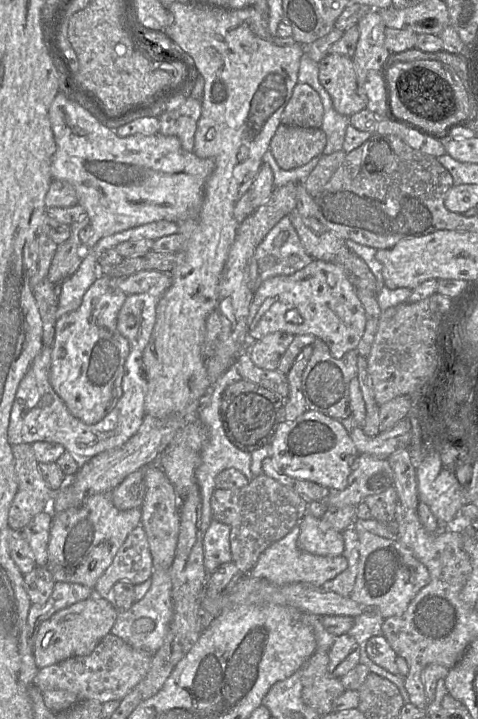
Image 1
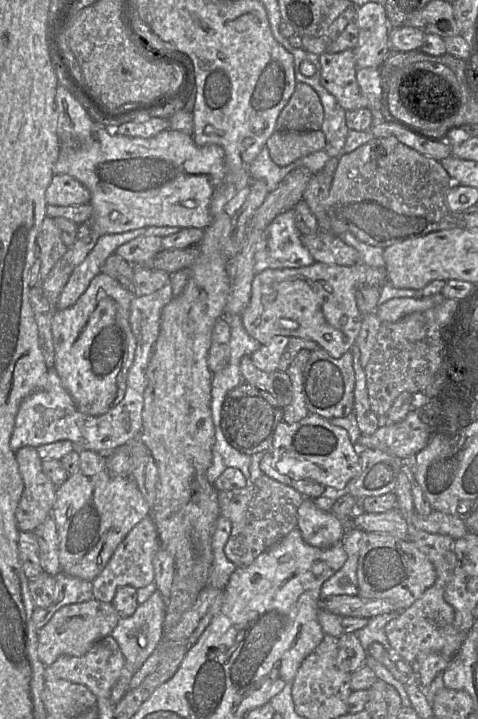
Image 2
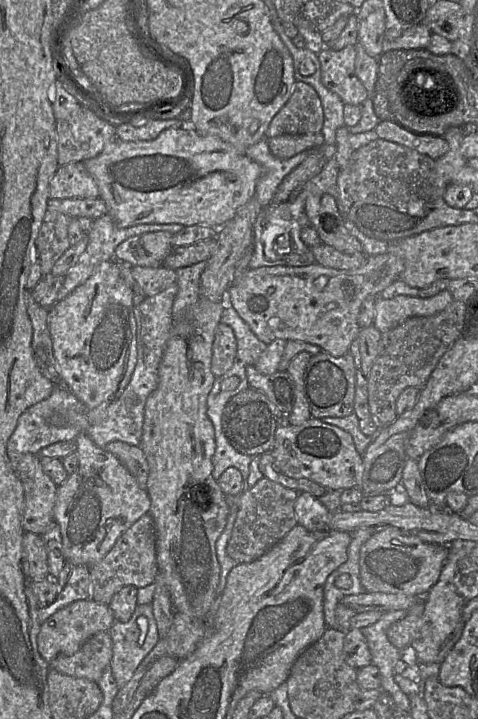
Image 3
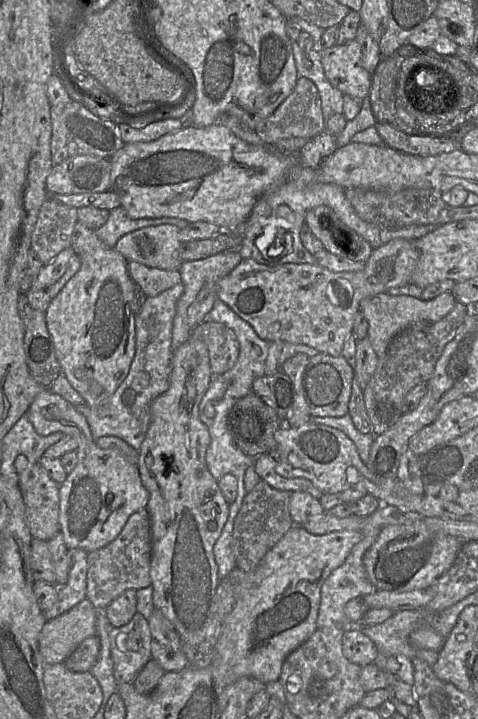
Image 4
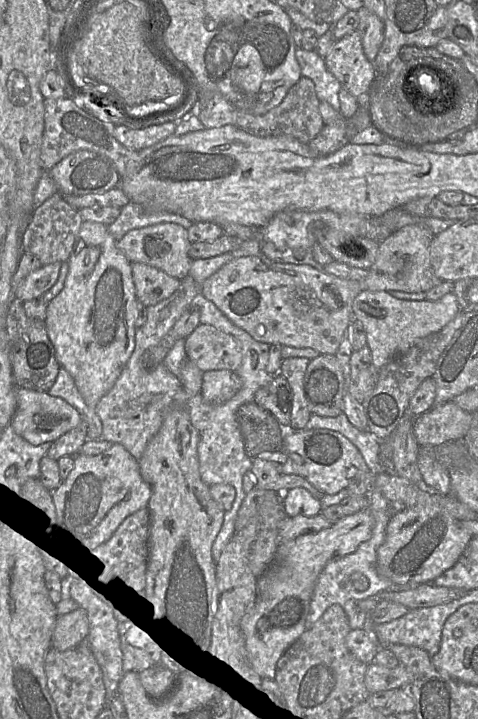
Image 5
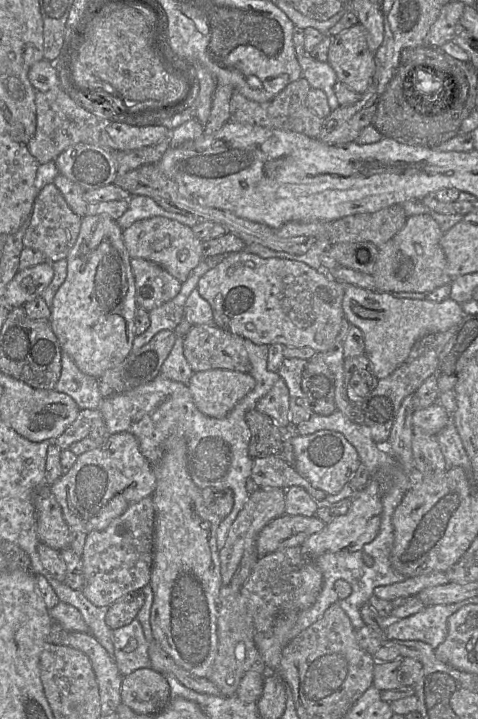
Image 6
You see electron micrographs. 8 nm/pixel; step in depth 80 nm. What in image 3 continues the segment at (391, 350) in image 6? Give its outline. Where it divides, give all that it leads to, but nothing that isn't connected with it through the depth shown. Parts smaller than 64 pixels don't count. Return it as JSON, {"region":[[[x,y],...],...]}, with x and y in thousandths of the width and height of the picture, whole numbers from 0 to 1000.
{"region":[[[935,402],[895,414],[849,410],[812,416],[787,414],[780,452],[797,463],[803,463],[856,442],[910,438],[929,431],[948,417]]]}

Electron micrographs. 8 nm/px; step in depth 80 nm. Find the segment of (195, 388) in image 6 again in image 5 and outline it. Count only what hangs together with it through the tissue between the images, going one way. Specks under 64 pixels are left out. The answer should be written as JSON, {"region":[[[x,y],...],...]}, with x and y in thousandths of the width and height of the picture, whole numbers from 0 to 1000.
{"region":[[[444,515],[425,517],[418,549],[439,563],[458,563],[483,555],[506,538],[492,516]]]}

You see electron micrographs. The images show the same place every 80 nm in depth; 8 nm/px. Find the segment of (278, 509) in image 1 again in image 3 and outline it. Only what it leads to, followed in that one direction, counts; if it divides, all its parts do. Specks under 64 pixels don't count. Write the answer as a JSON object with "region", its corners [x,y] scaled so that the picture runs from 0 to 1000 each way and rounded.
{"region":[[[550,663],[531,676],[492,690],[498,712],[473,761],[475,771],[498,784],[510,784],[561,768],[623,729],[615,708],[623,686]]]}

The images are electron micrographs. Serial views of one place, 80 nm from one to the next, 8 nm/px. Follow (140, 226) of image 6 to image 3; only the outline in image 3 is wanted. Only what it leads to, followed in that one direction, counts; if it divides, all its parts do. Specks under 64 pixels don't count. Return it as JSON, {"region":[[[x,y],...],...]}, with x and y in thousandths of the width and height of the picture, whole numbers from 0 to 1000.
{"region":[[[310,323],[270,330],[241,346],[241,360],[272,367],[331,373],[360,349],[358,324]]]}

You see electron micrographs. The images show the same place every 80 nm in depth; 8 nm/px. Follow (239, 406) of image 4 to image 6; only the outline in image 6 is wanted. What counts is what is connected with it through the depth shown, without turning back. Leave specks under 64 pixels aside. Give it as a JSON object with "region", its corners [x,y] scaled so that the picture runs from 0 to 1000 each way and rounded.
{"region":[[[533,567],[515,574],[513,586],[525,601],[519,620],[523,636],[588,634],[594,622],[592,597],[565,579]]]}

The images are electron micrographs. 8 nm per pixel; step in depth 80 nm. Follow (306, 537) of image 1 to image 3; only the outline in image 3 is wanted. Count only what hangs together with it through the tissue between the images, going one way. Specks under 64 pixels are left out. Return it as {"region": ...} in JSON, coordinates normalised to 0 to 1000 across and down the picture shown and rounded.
{"region":[[[626,684],[615,702],[623,729],[646,739],[682,737],[697,712],[646,684]]]}

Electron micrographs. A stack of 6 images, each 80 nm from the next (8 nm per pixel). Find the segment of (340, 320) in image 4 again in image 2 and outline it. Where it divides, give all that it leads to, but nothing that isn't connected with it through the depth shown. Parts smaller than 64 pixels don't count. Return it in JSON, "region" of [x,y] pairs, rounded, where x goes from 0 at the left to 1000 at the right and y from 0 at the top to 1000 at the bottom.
{"region":[[[659,363],[651,369],[626,373],[561,373],[536,380],[529,387],[525,416],[504,437],[506,448],[519,465],[548,480],[582,466],[626,469],[661,476],[697,498],[711,498],[745,477],[757,452],[759,438],[745,419],[747,399],[764,395],[797,401],[808,392],[805,371],[778,371],[755,363],[736,370],[688,369]]]}

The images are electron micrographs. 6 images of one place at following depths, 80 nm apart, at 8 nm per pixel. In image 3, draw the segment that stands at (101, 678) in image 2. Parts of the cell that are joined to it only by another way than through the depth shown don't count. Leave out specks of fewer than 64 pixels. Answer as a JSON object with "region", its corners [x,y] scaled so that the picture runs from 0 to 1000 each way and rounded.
{"region":[[[226,879],[186,887],[151,912],[121,912],[105,925],[121,935],[180,943],[205,951],[218,932],[232,925],[236,893]]]}

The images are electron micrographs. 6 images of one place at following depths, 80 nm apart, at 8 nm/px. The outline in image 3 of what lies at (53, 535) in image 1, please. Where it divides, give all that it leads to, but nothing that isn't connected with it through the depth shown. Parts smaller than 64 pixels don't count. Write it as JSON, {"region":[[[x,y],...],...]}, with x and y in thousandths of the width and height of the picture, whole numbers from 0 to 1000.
{"region":[[[178,604],[163,605],[157,615],[163,648],[157,656],[142,661],[121,676],[111,719],[128,739],[132,772],[140,784],[188,789],[236,762],[270,733],[312,713],[314,693],[308,683],[289,675],[285,666],[243,634],[197,618]]]}

